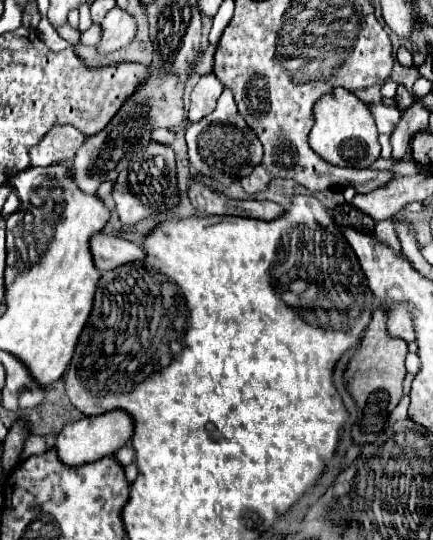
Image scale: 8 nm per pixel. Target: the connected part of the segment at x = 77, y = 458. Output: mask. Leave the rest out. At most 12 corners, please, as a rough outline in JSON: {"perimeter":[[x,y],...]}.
{"perimeter":[[123,409],[63,427],[55,447],[67,465],[113,455],[133,437]]}

